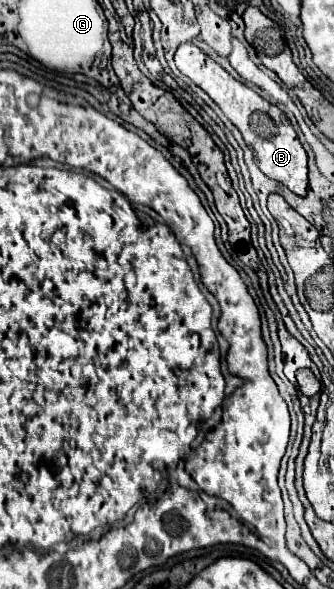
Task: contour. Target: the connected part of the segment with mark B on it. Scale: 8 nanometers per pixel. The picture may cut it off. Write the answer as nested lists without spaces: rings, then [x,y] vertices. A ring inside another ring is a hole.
[[[184,43],[178,47],[174,55],[176,67],[192,79],[198,87],[202,87],[210,99],[222,109],[222,113],[238,127],[242,133],[246,145],[254,151],[256,163],[264,175],[270,179],[276,179],[278,183],[286,185],[296,195],[306,195],[308,187],[308,155],[298,141],[298,135],[290,123],[290,119],[272,103],[262,99],[258,93],[254,93],[250,87],[234,79],[228,71],[224,71],[212,57],[208,57],[202,49],[198,49],[194,43]]]

